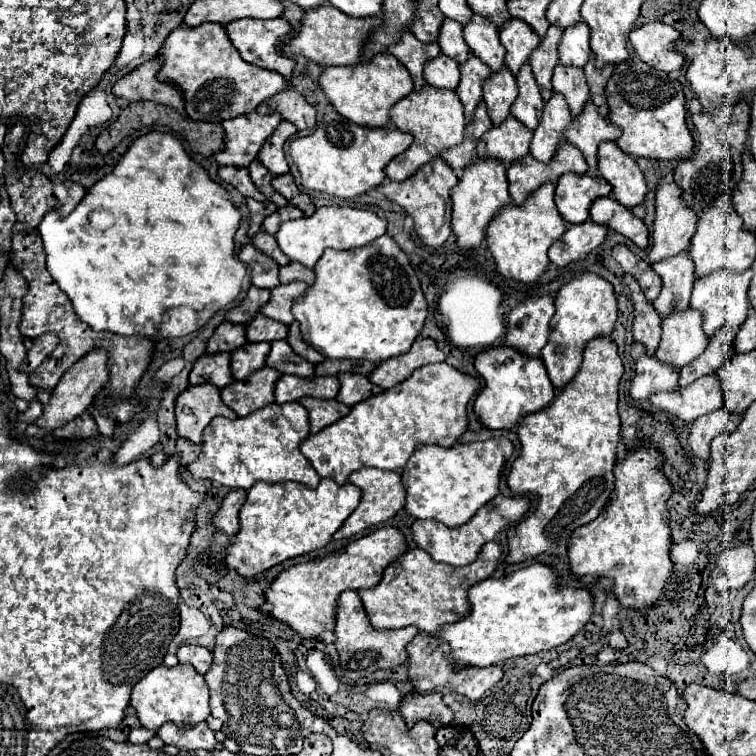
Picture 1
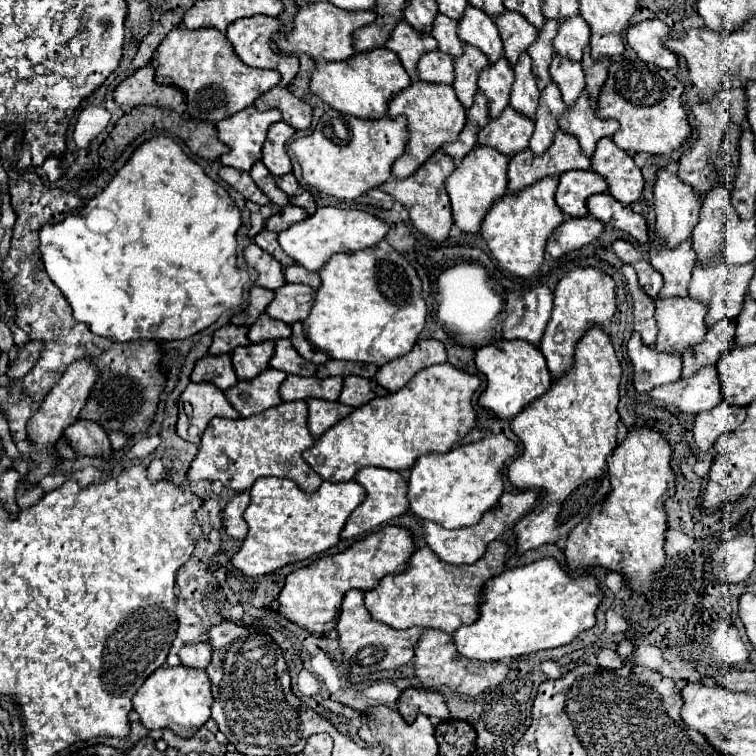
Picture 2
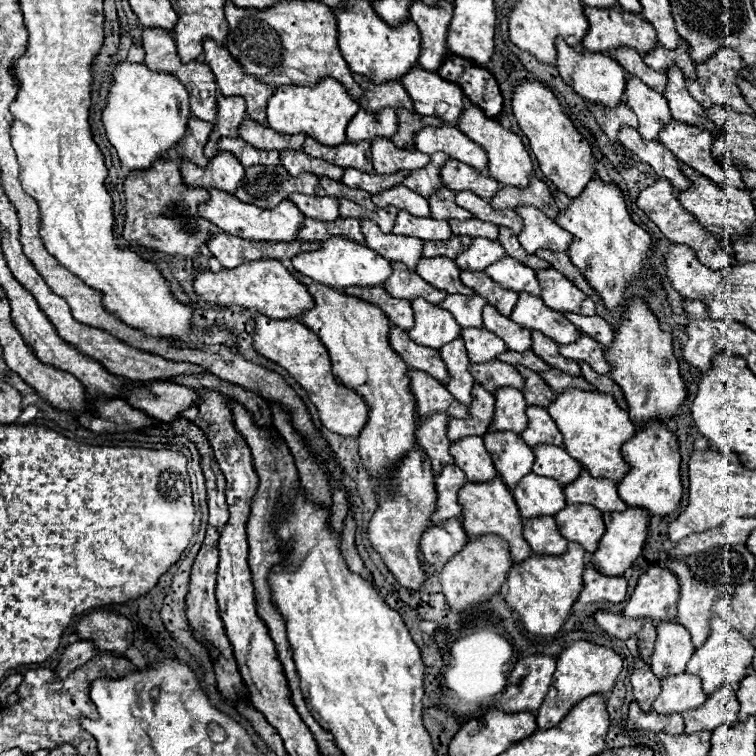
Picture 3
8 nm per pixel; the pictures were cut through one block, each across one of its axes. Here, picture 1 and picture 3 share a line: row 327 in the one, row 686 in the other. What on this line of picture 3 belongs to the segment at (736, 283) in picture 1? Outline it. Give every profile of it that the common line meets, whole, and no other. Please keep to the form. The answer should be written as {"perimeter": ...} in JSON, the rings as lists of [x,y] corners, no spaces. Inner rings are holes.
{"perimeter":[[[714,616],[712,618],[712,634],[704,642],[704,646],[700,650],[696,650],[694,656],[688,660],[686,672],[698,676],[704,684],[704,694],[710,696],[716,690],[720,690],[720,686],[726,682],[740,686],[742,678],[748,676],[748,668],[752,666],[752,658],[754,658],[752,644],[748,640],[744,640],[742,634],[736,632],[726,620],[722,620],[720,616]]]}

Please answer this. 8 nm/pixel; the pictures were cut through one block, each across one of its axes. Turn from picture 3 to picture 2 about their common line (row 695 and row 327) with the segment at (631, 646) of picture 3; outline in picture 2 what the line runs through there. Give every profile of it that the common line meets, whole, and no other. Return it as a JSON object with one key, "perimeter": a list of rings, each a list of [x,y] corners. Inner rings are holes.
{"perimeter":[[[622,266],[622,274],[626,278],[632,302],[634,302],[634,332],[638,332],[644,340],[646,346],[654,346],[656,336],[658,336],[658,326],[656,326],[656,318],[654,318],[654,300],[648,298],[636,278],[636,272],[632,266]]]}

